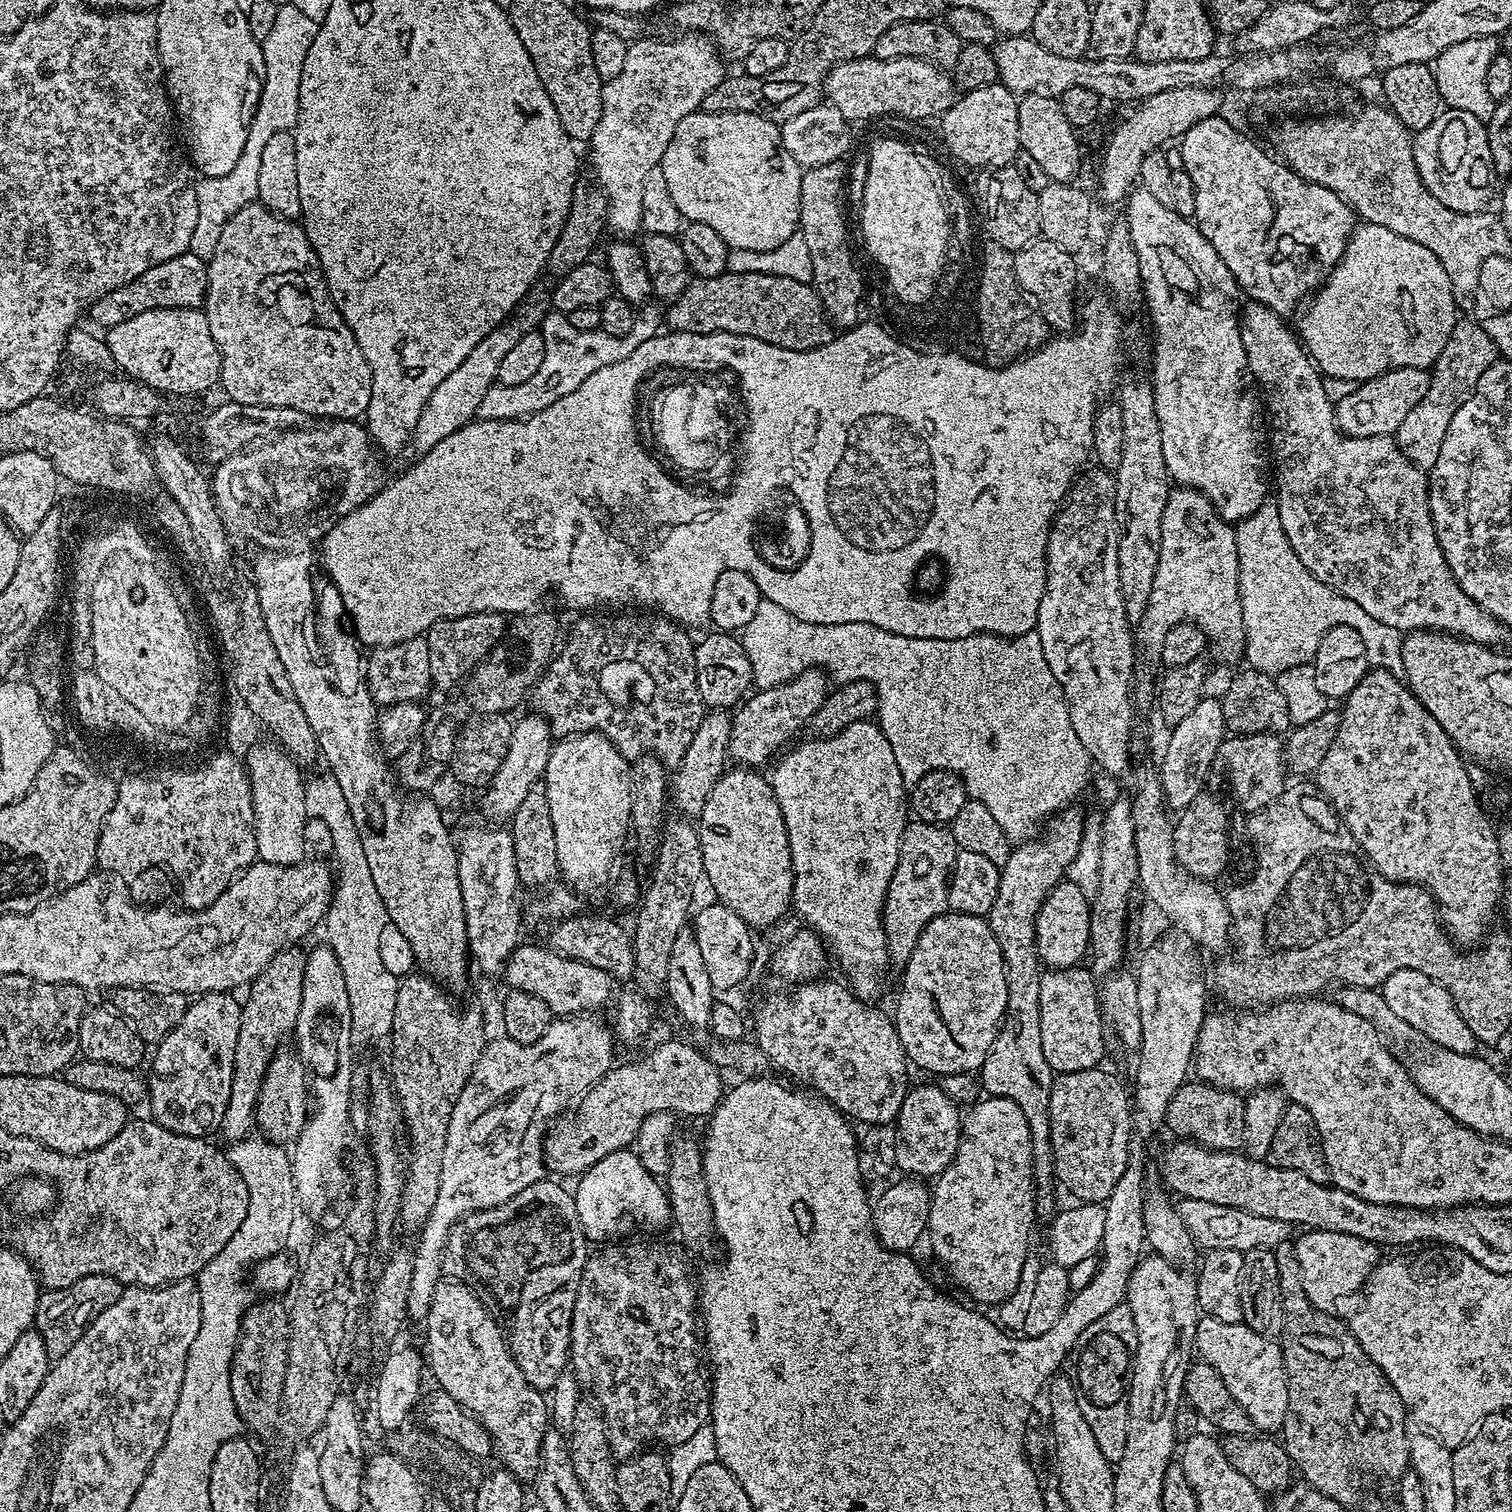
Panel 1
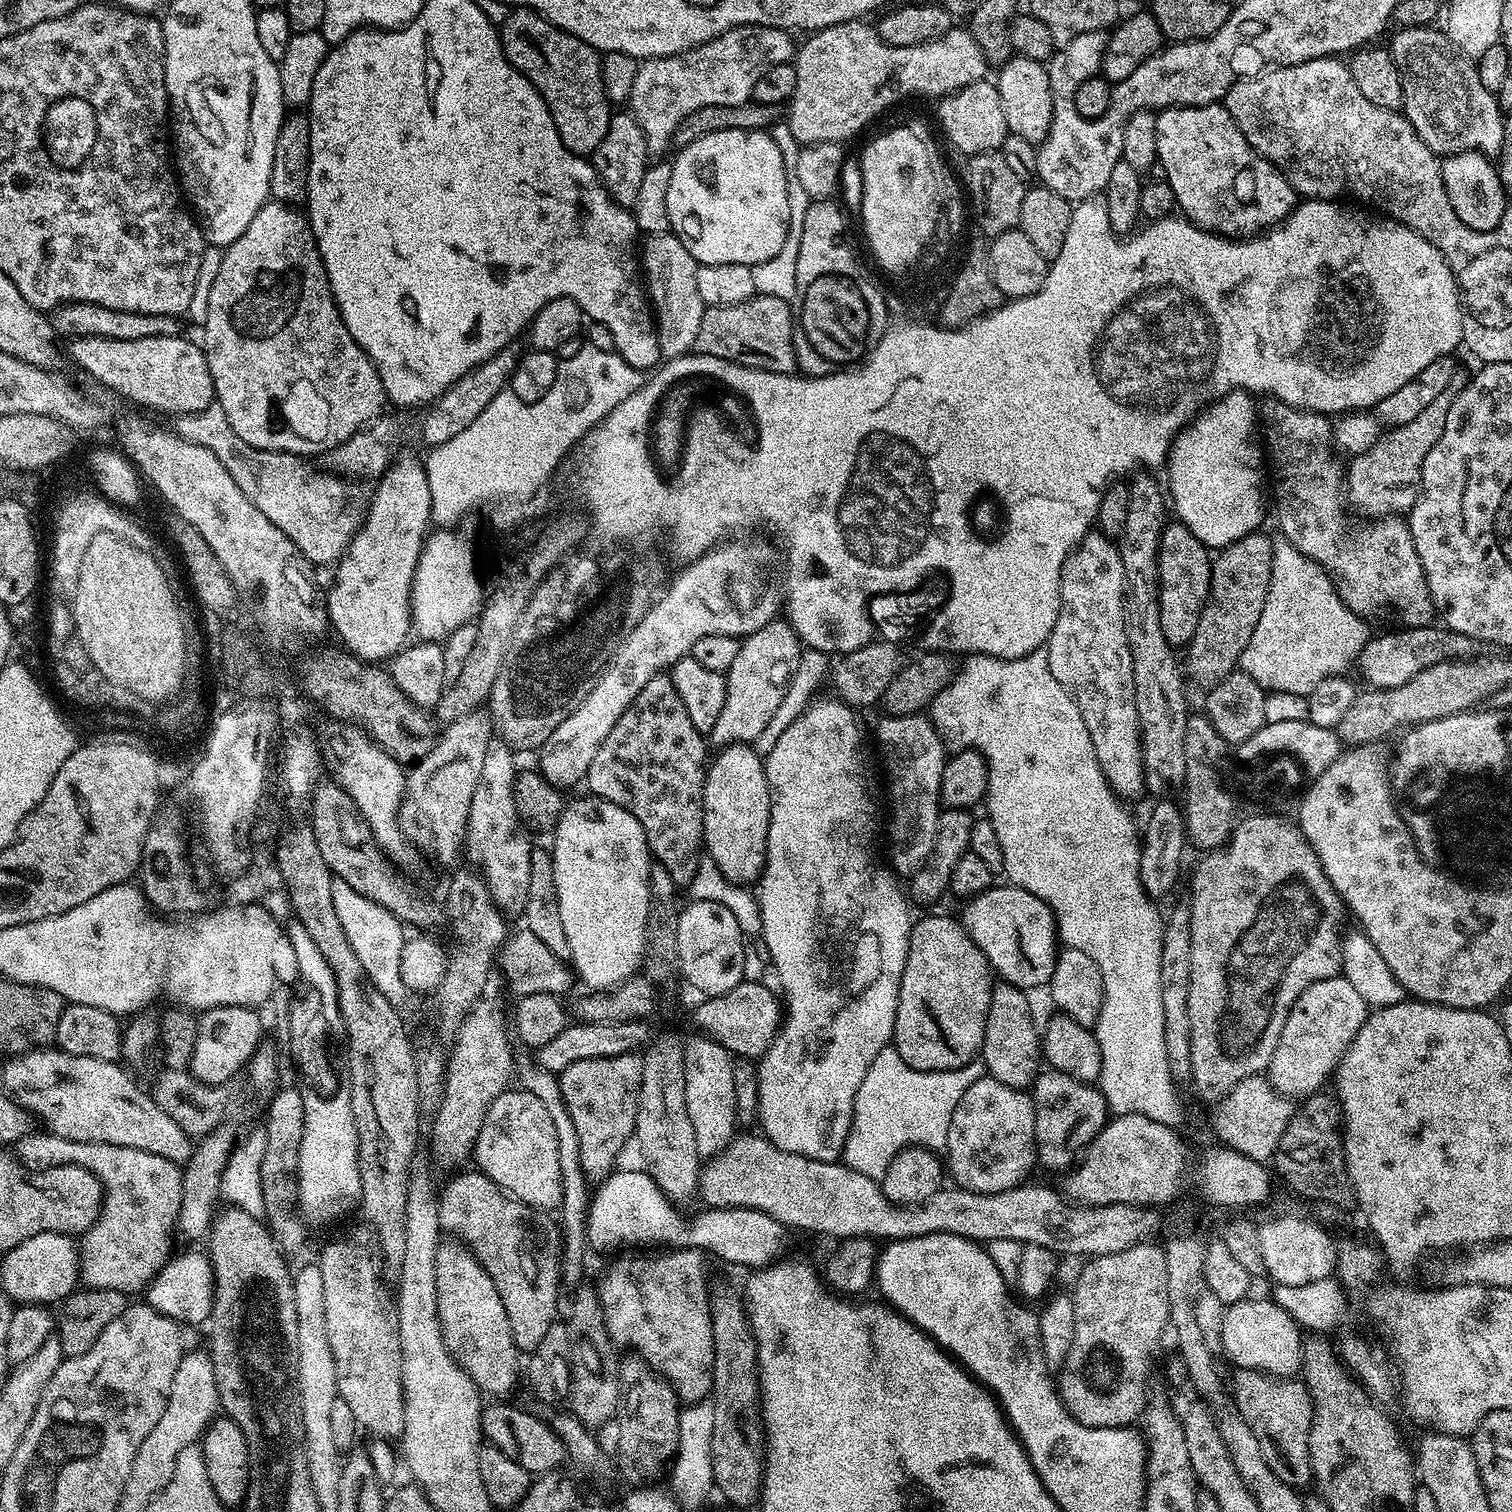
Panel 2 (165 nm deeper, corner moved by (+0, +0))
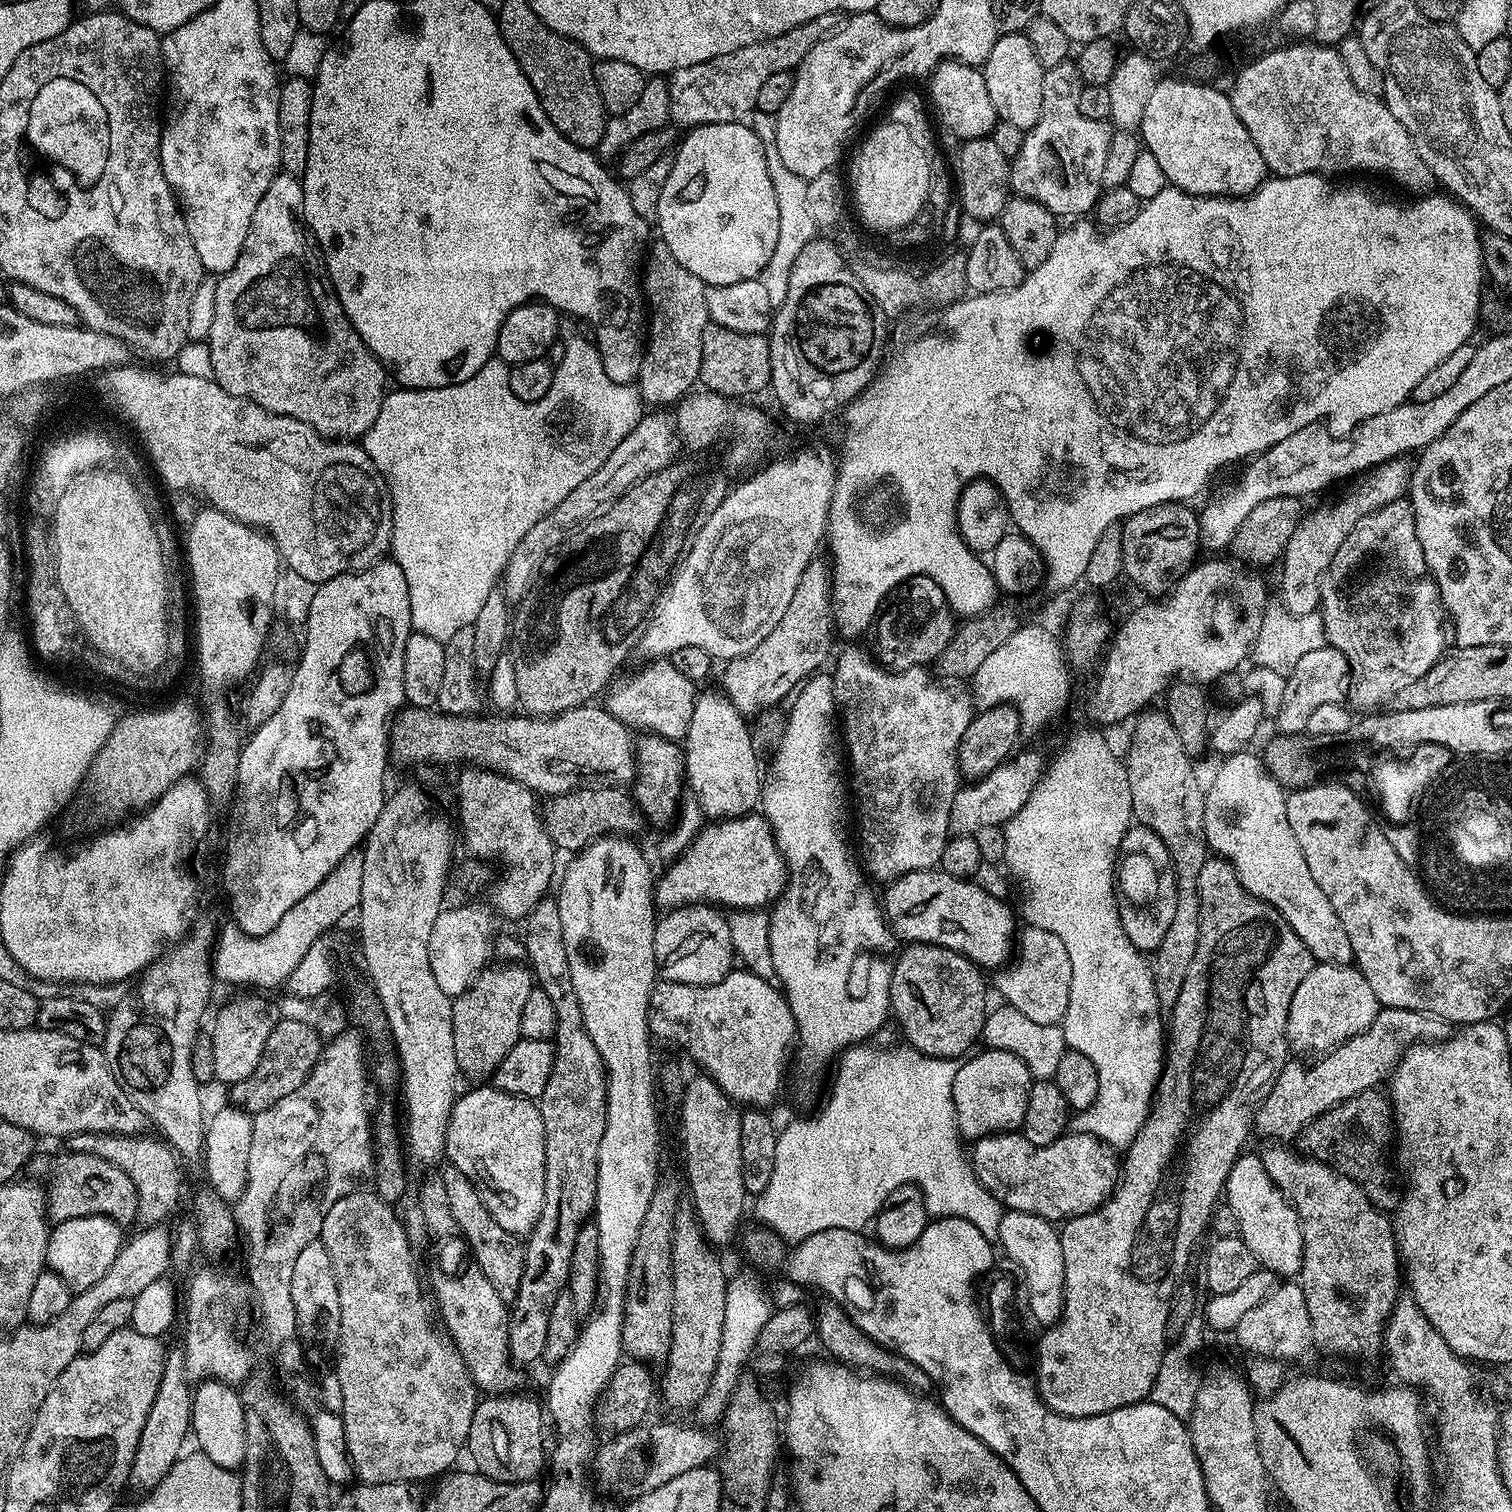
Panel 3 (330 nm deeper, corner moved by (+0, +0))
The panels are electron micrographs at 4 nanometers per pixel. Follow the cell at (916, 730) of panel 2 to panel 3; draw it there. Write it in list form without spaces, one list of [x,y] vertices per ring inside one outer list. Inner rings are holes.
[[[848,648],[841,654],[840,661],[836,664],[836,672],[834,671],[836,702],[842,709],[842,736],[846,741],[846,756],[850,761],[851,775],[852,772],[856,775],[854,796],[855,799],[856,796],[860,799],[860,836],[864,839],[864,856],[868,859],[866,868],[869,873],[877,872],[880,876],[888,876],[887,878],[904,876],[907,872],[926,872],[935,869],[939,865],[943,848],[947,846],[950,839],[948,830],[950,802],[954,802],[956,789],[961,787],[962,784],[960,770],[956,766],[958,742],[962,742],[962,734],[966,734],[966,726],[970,726],[974,712],[970,704],[970,709],[968,709],[968,704],[962,697],[955,696],[948,688],[939,688],[932,681],[932,676],[928,673],[929,669],[927,667],[911,668],[905,672],[890,672],[887,668],[874,662],[869,653],[868,656],[860,648]]]

